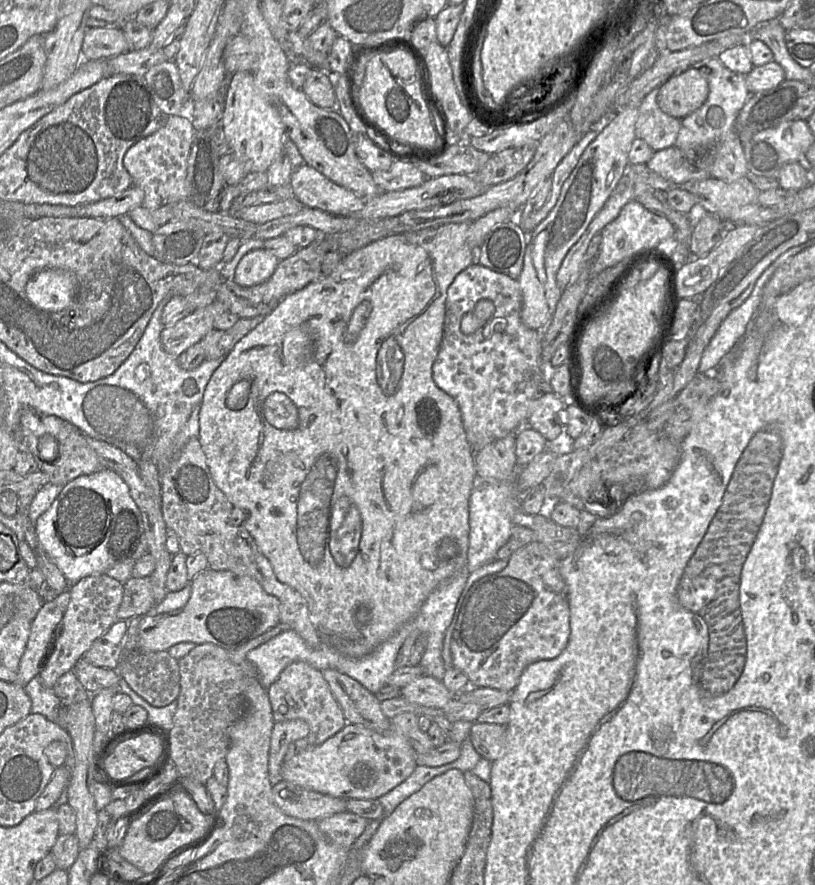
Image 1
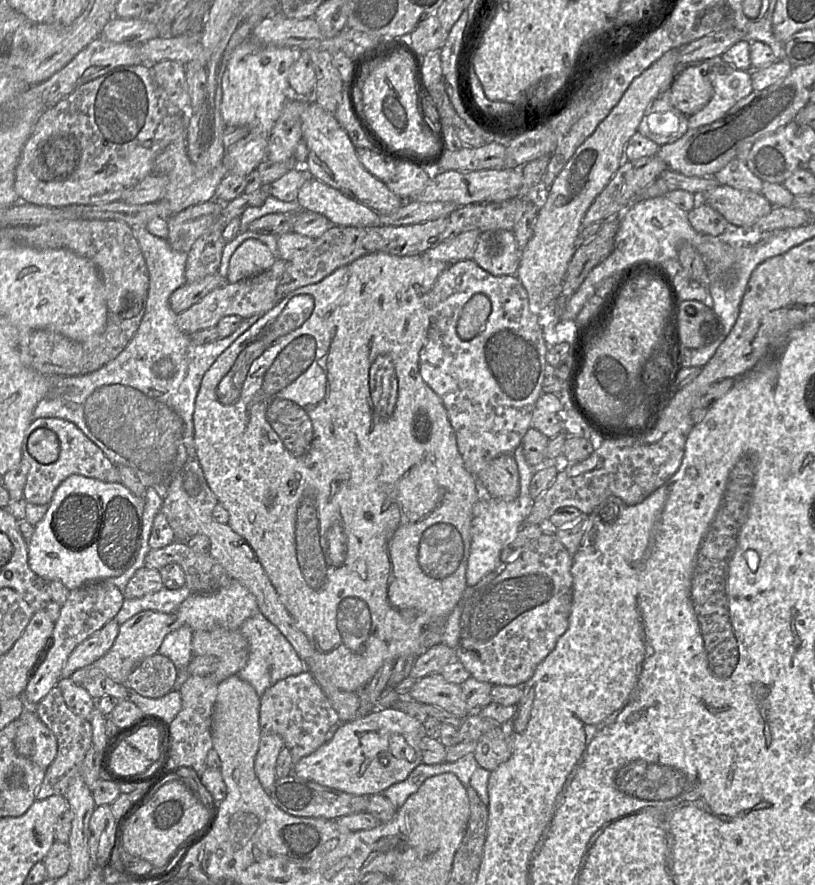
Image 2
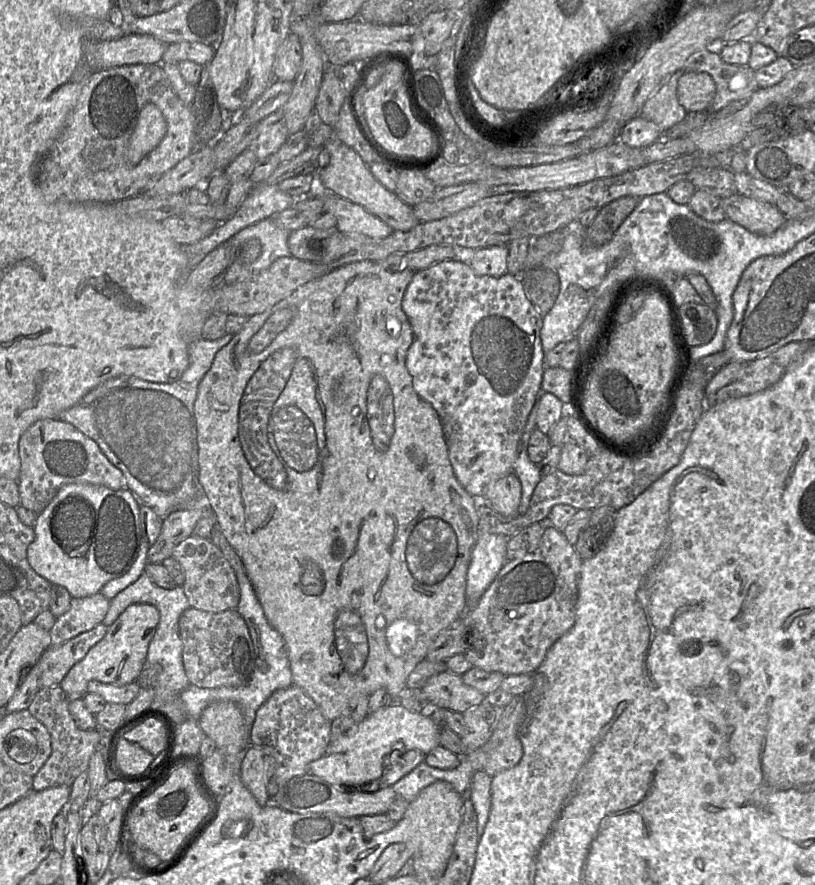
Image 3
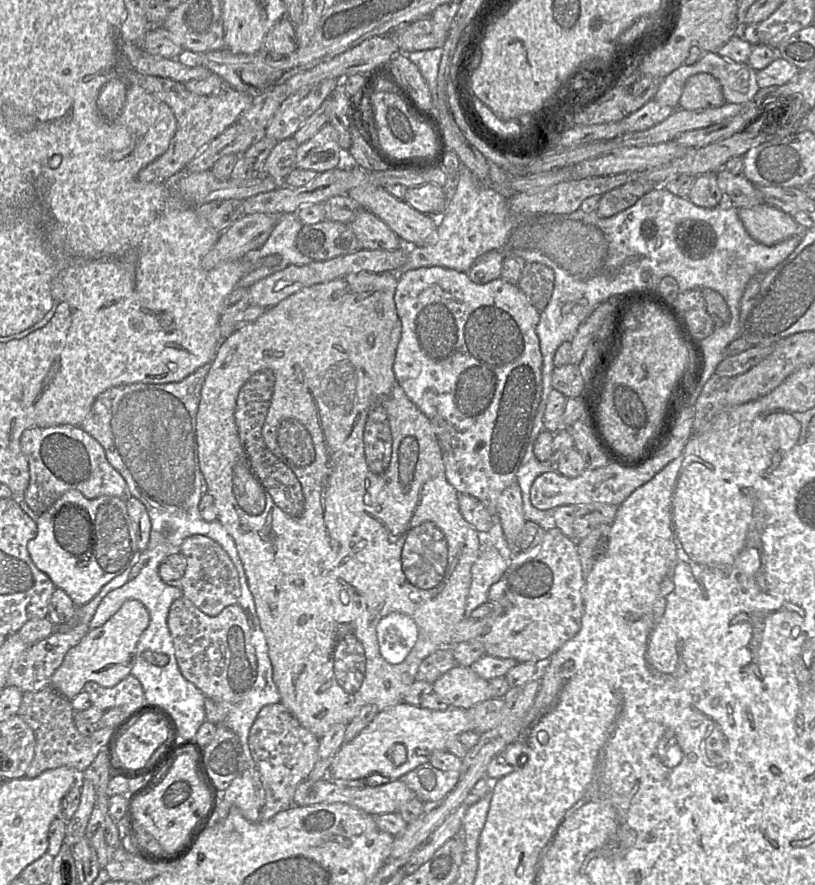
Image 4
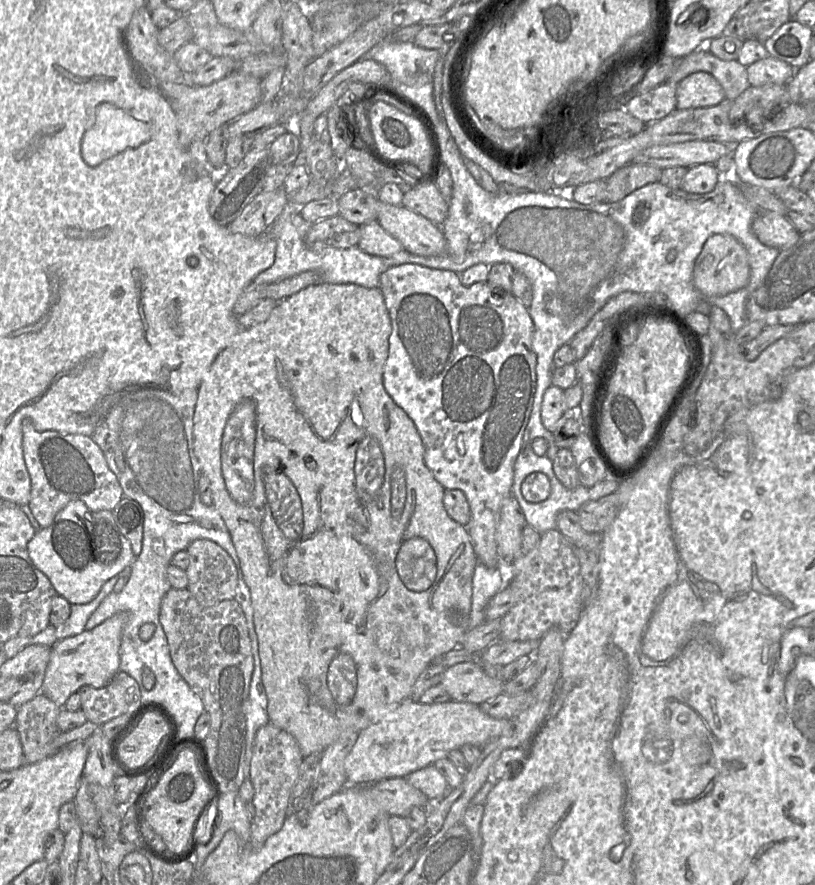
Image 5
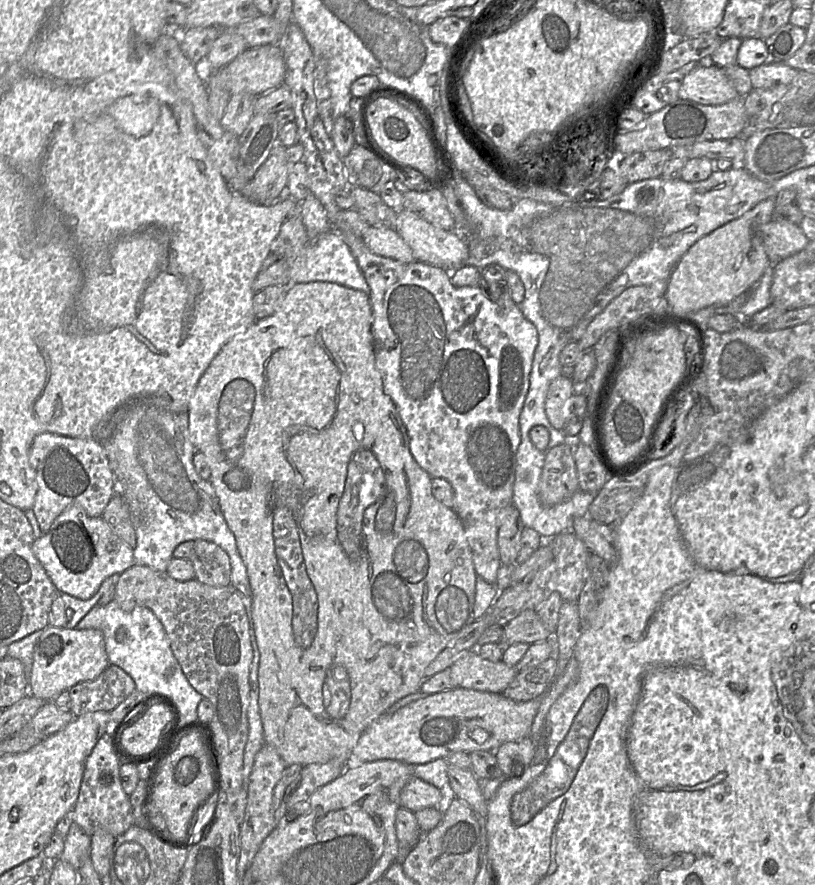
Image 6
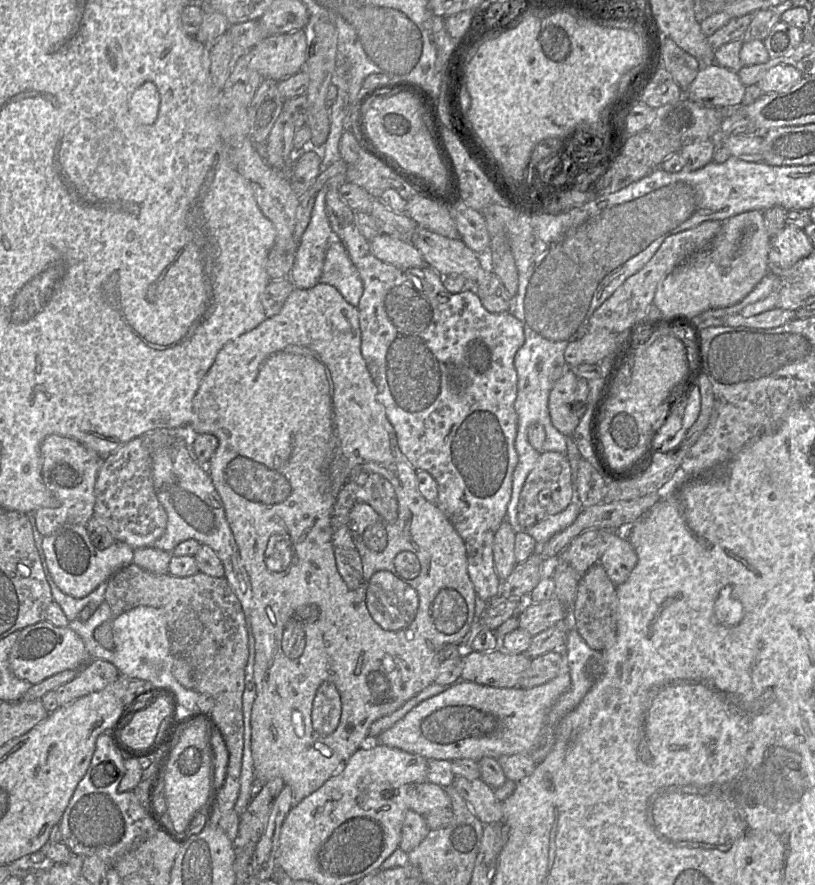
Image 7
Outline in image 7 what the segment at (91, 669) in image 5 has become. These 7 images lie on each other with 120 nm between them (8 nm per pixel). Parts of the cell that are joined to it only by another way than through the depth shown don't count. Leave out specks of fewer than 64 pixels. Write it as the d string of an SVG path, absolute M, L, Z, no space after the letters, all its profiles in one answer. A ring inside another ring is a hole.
M44 620L16 632L18 637L9 652L9 666L17 678L32 685L65 670L80 669L91 660L82 639L68 626L58 627Z

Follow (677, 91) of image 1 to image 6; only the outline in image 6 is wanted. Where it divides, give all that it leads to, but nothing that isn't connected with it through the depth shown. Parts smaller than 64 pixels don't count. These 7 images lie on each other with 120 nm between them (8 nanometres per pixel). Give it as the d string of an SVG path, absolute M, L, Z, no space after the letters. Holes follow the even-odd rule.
M698 65L682 79L679 99L702 105L722 105L739 97L723 68Z

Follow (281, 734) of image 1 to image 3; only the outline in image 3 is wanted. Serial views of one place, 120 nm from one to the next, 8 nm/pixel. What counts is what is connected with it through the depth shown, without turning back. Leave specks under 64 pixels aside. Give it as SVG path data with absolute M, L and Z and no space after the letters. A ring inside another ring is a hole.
M250 744L240 769L243 784L260 806L271 803L268 794L268 778L264 766L264 757L263 750Z

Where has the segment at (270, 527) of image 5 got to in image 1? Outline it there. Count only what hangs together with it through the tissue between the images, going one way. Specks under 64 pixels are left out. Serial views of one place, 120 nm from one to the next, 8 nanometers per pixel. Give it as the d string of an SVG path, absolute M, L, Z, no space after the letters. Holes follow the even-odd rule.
M469 222L441 225L435 228L433 237L423 244L408 242L402 233L391 234L346 255L330 275L284 297L264 317L261 323L236 343L212 374L200 404L198 439L205 453L207 465L216 486L224 493L234 507L238 507L245 512L246 519L242 525L248 530L260 551L271 563L277 579L292 587L304 597L308 605L311 622L316 629L320 642L333 646L341 654L348 657L360 658L370 654L382 642L390 638L401 626L412 620L430 593L441 583L454 576L464 567L467 567L470 532L469 500L477 475L474 453L466 438L459 407L450 395L442 391L434 383L432 367L437 358L443 336L447 290L461 271L476 262L476 251L467 244L469 226Z

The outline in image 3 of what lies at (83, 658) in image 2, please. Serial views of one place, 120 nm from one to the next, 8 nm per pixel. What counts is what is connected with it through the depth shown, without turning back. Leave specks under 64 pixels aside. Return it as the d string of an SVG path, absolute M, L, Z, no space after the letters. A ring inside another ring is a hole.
M99 623L59 646L48 647L38 660L41 671L40 689L59 685L69 670L105 636L107 628Z

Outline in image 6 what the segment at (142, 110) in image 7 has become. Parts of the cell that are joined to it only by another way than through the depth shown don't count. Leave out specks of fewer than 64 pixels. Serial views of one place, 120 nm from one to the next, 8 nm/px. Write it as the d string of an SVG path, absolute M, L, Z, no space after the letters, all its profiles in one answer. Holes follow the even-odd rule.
M130 96L118 99L108 108L118 127L134 139L146 137L155 126L160 109L148 96Z

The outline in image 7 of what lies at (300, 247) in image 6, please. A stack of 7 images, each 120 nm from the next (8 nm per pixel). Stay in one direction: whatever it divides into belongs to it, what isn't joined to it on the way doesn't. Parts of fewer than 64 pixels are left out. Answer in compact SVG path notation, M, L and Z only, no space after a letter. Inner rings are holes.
M335 237L327 247L320 282L334 286L349 304L357 308L363 283L346 248Z

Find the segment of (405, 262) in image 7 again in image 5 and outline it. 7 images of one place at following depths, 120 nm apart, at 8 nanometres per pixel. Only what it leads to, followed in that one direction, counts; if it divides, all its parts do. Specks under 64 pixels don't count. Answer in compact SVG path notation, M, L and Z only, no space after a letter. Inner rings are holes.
M377 220L360 225L358 246L375 256L391 256L404 249L399 240L389 234Z

